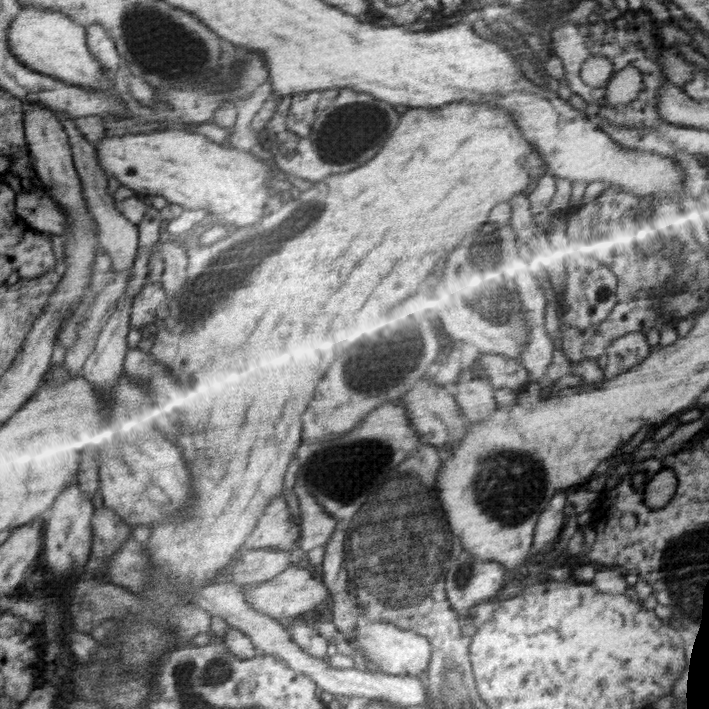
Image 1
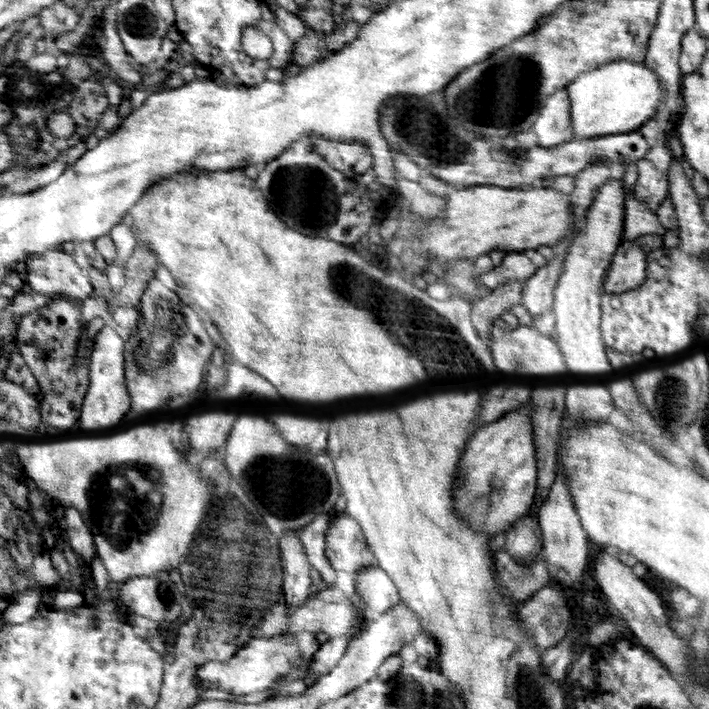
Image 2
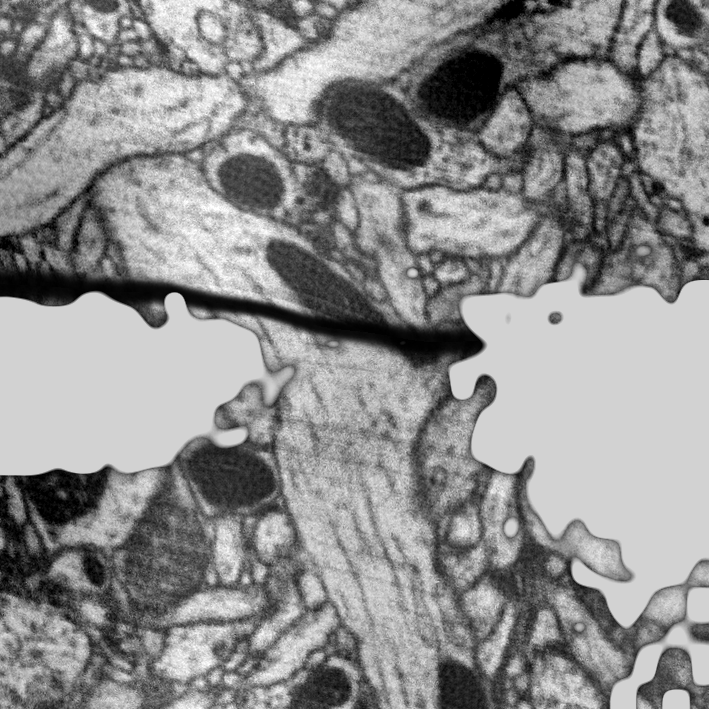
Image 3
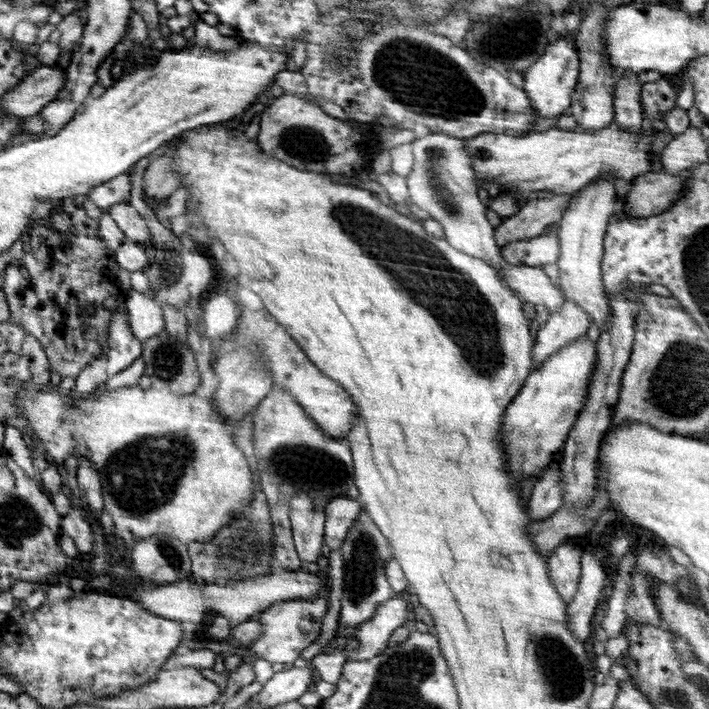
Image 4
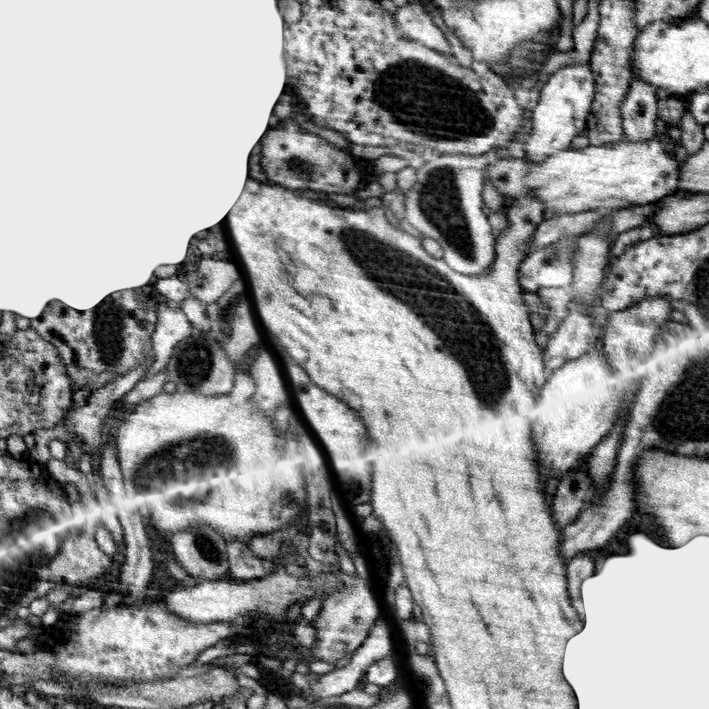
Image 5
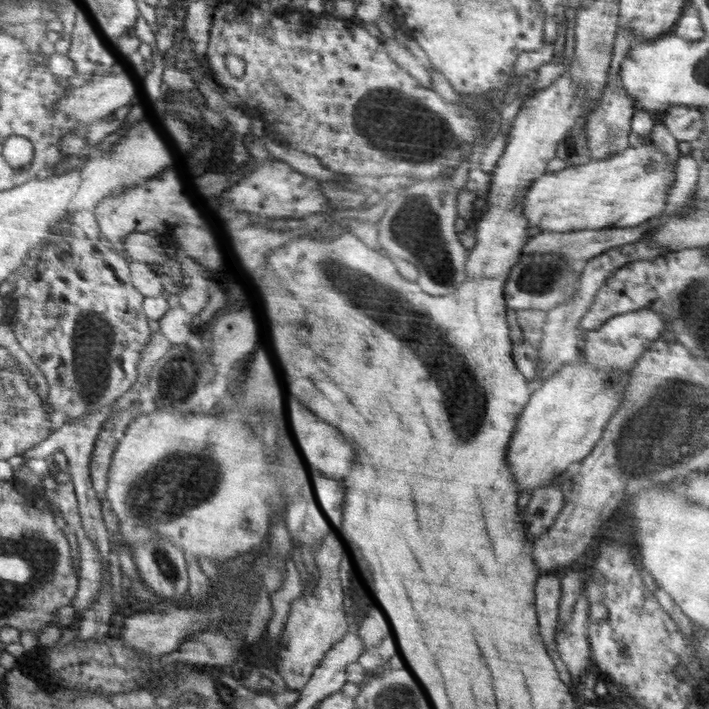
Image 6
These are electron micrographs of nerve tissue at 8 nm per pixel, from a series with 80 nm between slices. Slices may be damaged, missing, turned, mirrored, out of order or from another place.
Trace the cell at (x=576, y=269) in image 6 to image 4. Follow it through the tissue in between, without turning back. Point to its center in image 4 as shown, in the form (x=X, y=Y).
(x=545, y=249)

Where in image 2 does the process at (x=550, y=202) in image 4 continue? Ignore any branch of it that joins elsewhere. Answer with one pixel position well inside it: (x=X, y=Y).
(x=499, y=302)

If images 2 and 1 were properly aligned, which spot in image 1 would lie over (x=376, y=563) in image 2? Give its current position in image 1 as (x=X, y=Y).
(x=253, y=543)

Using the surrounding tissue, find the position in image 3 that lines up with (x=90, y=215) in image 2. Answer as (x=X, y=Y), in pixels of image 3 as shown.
(x=35, y=200)

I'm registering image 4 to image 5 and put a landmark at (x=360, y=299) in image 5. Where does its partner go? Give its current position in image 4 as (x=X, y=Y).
(x=361, y=277)

